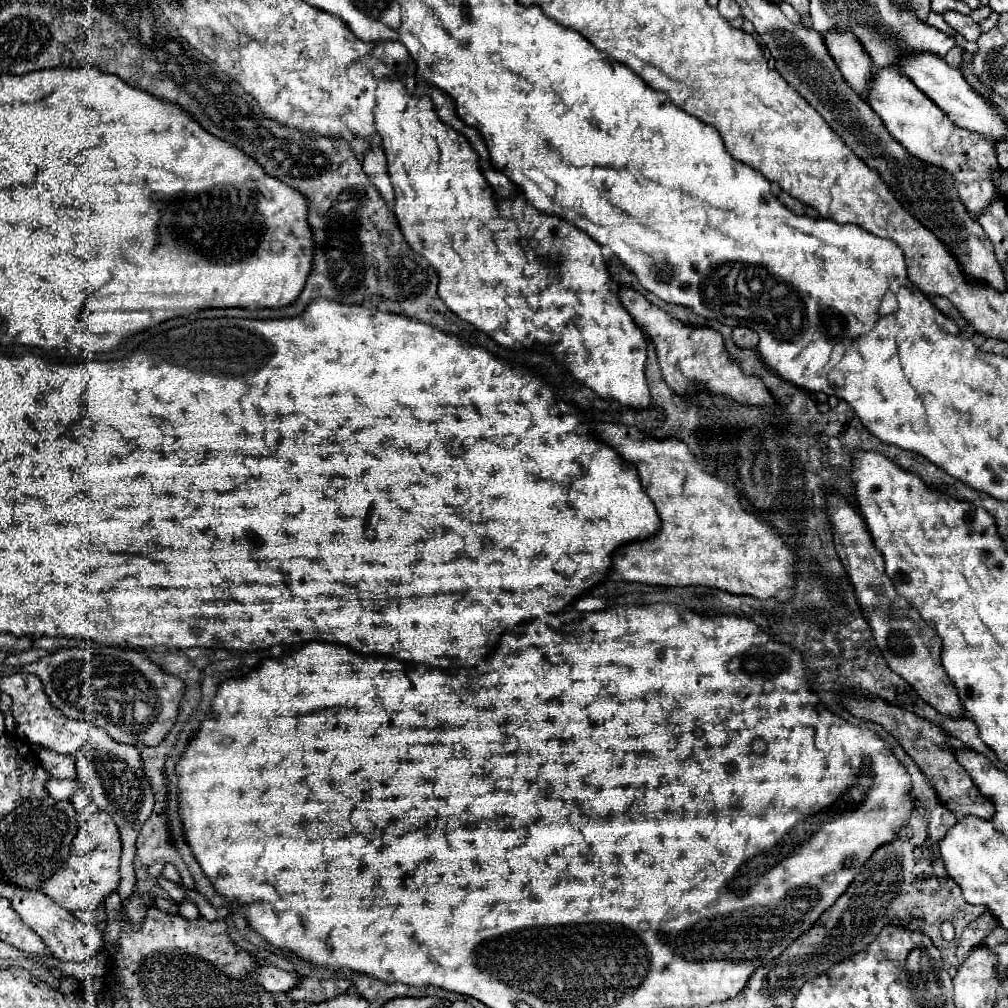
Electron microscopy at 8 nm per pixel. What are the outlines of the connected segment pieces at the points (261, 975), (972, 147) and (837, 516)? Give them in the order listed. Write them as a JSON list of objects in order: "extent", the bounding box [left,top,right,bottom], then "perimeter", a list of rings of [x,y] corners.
[{"extent":[252,966,298,992],"perimeter":[[[258,966],[252,972],[252,980],[258,982],[266,992],[288,992],[292,986],[298,984],[296,972],[284,972],[274,966]]]},{"extent":[868,70,1000,220],"perimeter":[[[878,70],[872,80],[872,90],[868,94],[868,104],[882,118],[888,132],[914,156],[932,166],[948,170],[956,182],[960,202],[964,202],[968,214],[978,220],[978,216],[996,200],[1000,192],[994,186],[992,174],[1000,168],[996,162],[994,144],[970,130],[956,126],[920,88],[912,84],[908,76],[898,70]]]},{"extent":[828,494,964,718],"perimeter":[[[830,494],[828,514],[832,520],[832,532],[834,532],[838,556],[846,572],[850,574],[852,586],[856,590],[856,598],[866,614],[866,620],[874,632],[874,640],[878,648],[882,650],[882,656],[886,658],[888,666],[898,676],[902,676],[918,692],[918,696],[926,700],[930,706],[934,706],[938,712],[958,718],[964,708],[954,684],[950,682],[948,674],[942,668],[942,662],[940,662],[942,642],[940,642],[940,636],[936,634],[934,624],[924,622],[920,614],[908,602],[904,602],[904,598],[892,586],[890,578],[884,572],[884,558],[876,550],[860,512],[854,510],[854,506],[846,502],[844,498]]]}]

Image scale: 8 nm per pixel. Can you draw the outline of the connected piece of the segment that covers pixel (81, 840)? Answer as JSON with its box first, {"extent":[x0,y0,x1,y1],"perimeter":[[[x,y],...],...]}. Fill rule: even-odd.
{"extent":[40,806,122,912],"perimeter":[[[98,806],[84,808],[80,812],[78,834],[72,840],[72,852],[68,860],[54,876],[42,882],[40,891],[70,912],[94,910],[110,892],[118,888],[120,882],[118,866],[120,866],[122,844],[120,838],[116,838],[116,834],[118,828],[104,810],[100,810]]]}

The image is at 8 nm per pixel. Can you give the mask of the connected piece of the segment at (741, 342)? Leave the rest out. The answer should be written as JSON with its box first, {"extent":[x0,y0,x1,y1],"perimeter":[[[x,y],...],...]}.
{"extent":[732,326,758,348],"perimeter":[[[736,326],[732,332],[732,340],[740,346],[740,348],[756,348],[758,344],[758,334],[750,328],[744,326]]]}

